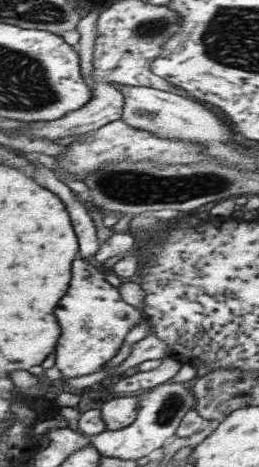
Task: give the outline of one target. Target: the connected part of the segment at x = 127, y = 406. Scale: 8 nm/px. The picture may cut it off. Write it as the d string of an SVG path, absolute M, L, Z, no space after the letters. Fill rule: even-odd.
M128 394L123 397L112 398L101 404L100 418L109 431L127 427L136 416L136 396Z

